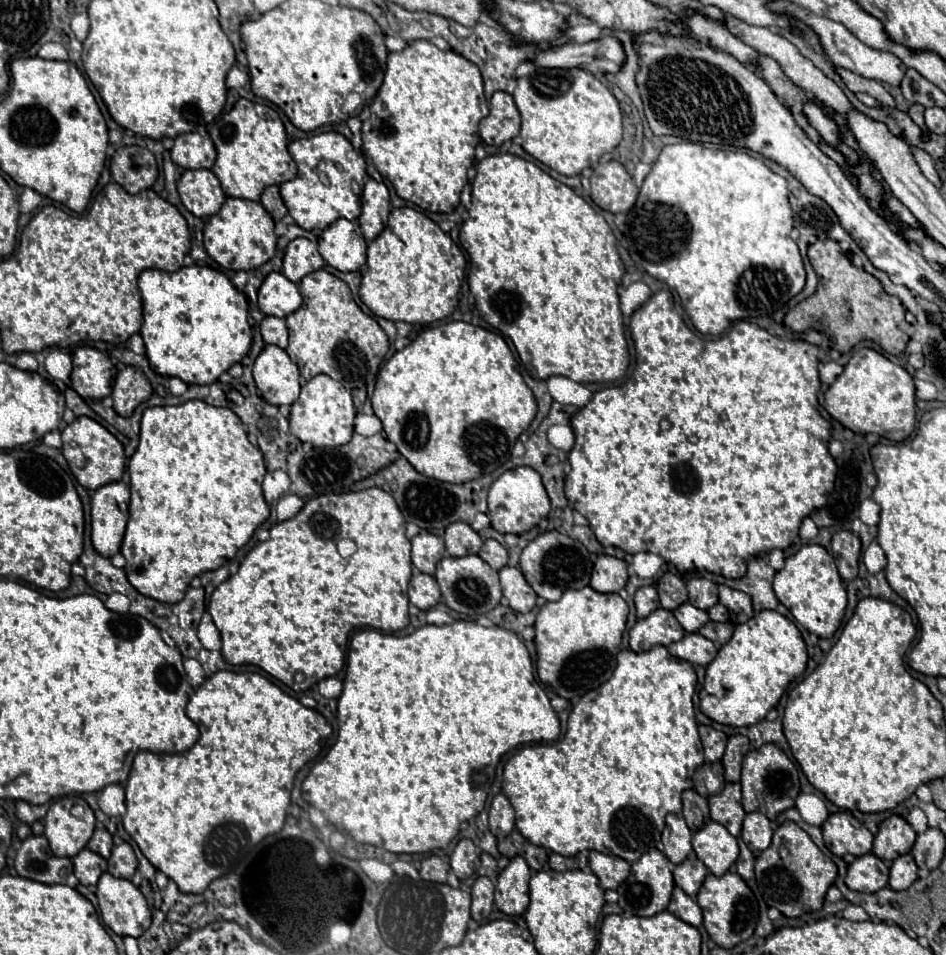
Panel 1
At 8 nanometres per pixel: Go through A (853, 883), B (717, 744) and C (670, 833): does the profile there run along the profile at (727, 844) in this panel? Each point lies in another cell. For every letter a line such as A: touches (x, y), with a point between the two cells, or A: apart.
A: apart
B: apart
C: touches (691, 843)

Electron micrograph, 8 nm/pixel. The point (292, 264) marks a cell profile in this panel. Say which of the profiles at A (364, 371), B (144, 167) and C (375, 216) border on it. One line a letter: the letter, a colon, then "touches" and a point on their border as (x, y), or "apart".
A: touches (308, 274)
B: apart
C: apart

